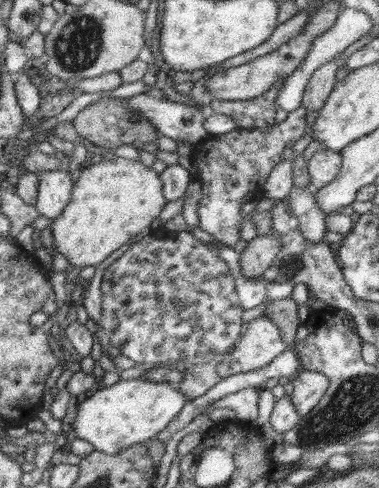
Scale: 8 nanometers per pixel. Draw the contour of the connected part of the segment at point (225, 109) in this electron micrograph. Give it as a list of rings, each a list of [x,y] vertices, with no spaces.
[[[285,77],[278,79],[265,93],[250,100],[213,100],[208,110],[234,119],[239,129],[268,133],[276,124],[277,96],[284,81]]]

